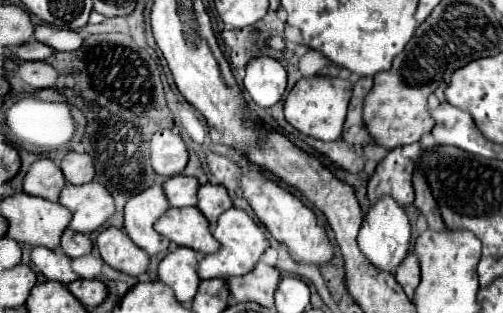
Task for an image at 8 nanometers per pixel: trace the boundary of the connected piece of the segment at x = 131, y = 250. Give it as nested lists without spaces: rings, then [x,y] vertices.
[[[104,228],[96,238],[96,246],[100,250],[102,260],[112,268],[130,276],[140,276],[146,272],[148,254],[142,252],[122,228]]]

